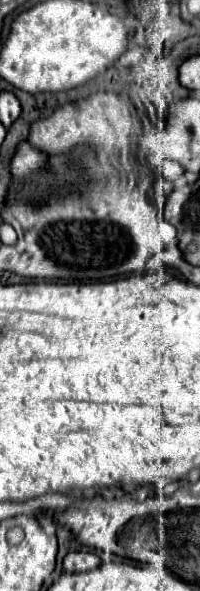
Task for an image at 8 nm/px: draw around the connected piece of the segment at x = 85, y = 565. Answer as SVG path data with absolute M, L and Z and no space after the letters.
M69 553L63 561L65 573L87 573L103 565L103 561L95 553Z

